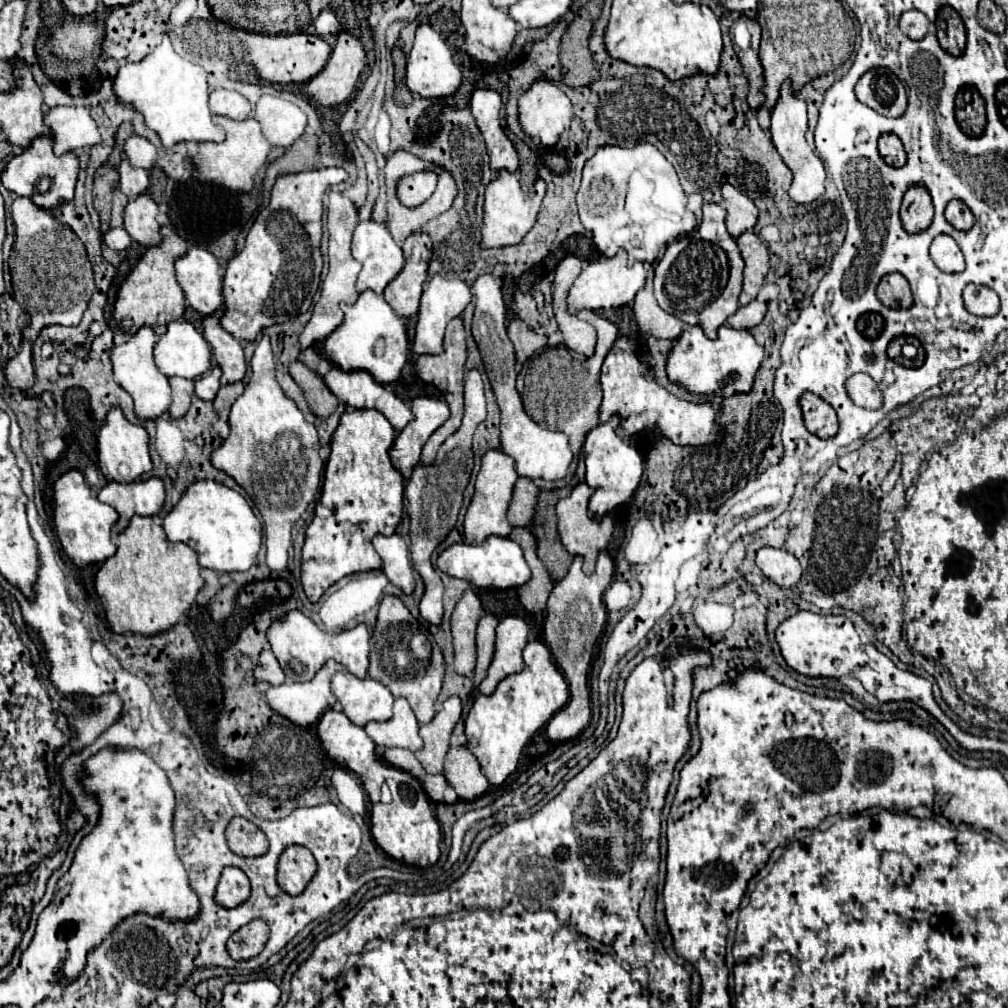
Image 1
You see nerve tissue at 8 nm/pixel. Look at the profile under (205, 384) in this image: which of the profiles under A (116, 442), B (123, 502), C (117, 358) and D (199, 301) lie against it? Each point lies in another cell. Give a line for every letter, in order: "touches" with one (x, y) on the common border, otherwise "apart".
A: apart
B: apart
C: apart
D: apart

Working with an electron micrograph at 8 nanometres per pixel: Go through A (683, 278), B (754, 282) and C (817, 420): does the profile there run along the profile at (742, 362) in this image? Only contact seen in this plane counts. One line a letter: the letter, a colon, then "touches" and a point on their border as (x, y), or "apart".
A: touches (703, 330)
B: apart
C: apart

